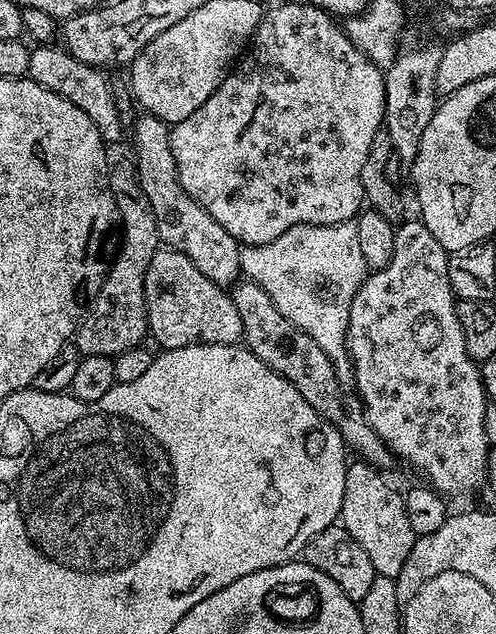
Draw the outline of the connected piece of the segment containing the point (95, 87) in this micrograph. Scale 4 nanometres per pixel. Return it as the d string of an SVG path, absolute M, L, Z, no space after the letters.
M38 45L30 52L26 75L44 85L44 89L52 89L52 93L60 93L60 97L72 101L76 109L84 109L84 113L92 117L92 125L96 125L103 143L113 145L121 137L124 116L116 109L111 80L106 80L99 68L76 61L76 57L69 55L61 45Z

